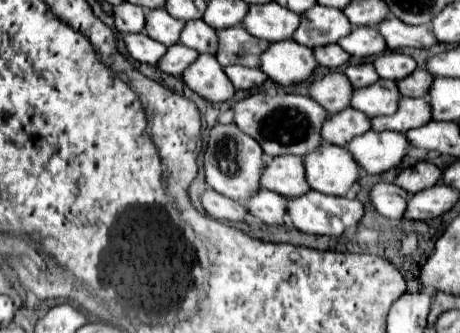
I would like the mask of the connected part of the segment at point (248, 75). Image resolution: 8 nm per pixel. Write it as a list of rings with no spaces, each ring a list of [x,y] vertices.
[[[230,65],[230,67],[224,67],[224,73],[228,75],[228,79],[232,81],[232,85],[236,89],[254,89],[254,87],[260,87],[266,83],[268,75],[260,69],[250,69],[250,67],[242,67],[242,65]]]

